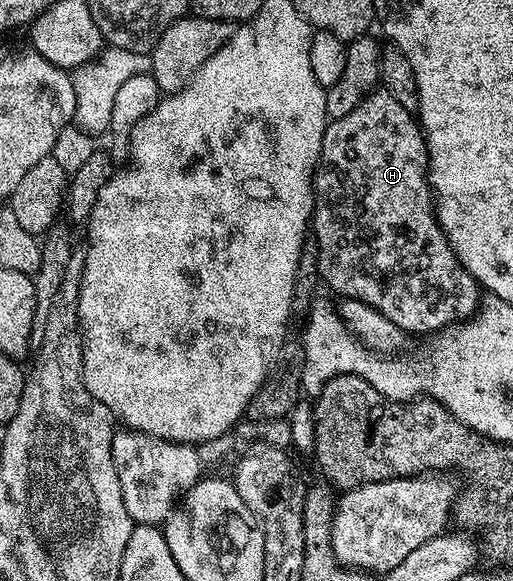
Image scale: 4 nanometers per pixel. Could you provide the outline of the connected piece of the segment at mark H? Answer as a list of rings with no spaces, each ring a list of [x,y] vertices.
[[[374,90],[367,96],[364,101],[358,106],[354,106],[354,110],[350,110],[350,114],[346,114],[346,118],[341,120],[329,120],[328,128],[324,131],[324,137],[322,138],[322,150],[320,151],[320,167],[316,173],[316,179],[314,181],[314,187],[316,190],[316,209],[312,211],[312,222],[310,225],[311,231],[314,233],[314,237],[317,240],[317,244],[320,247],[320,278],[325,285],[327,283],[334,291],[337,292],[337,297],[347,298],[349,300],[360,300],[363,304],[369,304],[374,310],[378,310],[386,318],[390,318],[390,322],[397,324],[401,332],[405,334],[411,334],[411,332],[424,332],[423,334],[435,334],[442,328],[447,328],[457,318],[468,318],[475,313],[481,299],[482,292],[476,283],[476,279],[468,273],[464,267],[458,262],[458,258],[454,254],[454,250],[448,245],[448,239],[444,237],[444,232],[440,228],[440,223],[436,221],[436,213],[434,211],[434,197],[432,195],[431,187],[428,183],[428,143],[424,141],[424,129],[420,127],[419,119],[414,117],[413,109],[402,106],[402,102],[398,102],[398,98],[394,98],[394,94],[385,92],[383,90]]]

